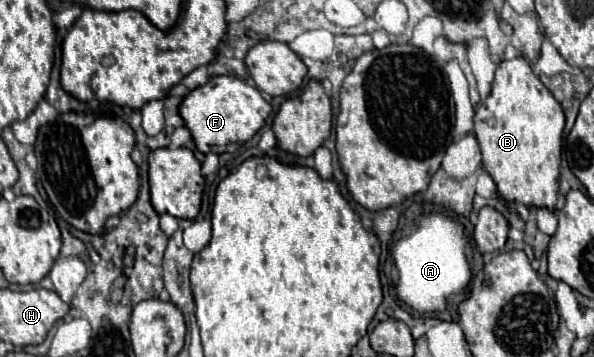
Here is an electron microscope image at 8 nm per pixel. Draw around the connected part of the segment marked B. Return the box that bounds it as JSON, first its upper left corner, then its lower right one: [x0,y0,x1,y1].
[474,57,564,209]

